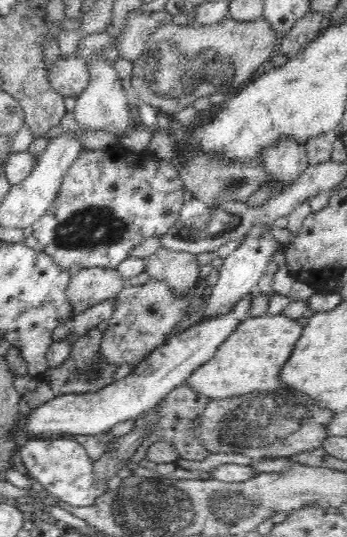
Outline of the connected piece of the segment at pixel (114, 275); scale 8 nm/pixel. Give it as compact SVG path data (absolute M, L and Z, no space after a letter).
M87 268L71 275L67 296L73 307L72 319L98 303L117 298L127 284L117 269Z

